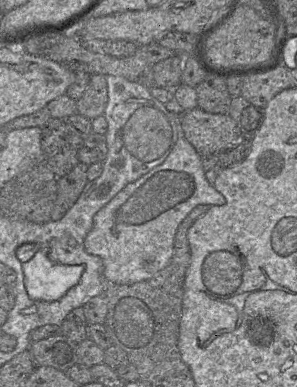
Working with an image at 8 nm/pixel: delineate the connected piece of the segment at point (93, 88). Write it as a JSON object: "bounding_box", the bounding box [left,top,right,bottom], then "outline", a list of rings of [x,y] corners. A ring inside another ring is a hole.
{"bounding_box":[76,75,108,120],"outline":[[[91,75],[83,95],[76,101],[77,113],[93,120],[103,115],[108,102],[106,76]]]}

